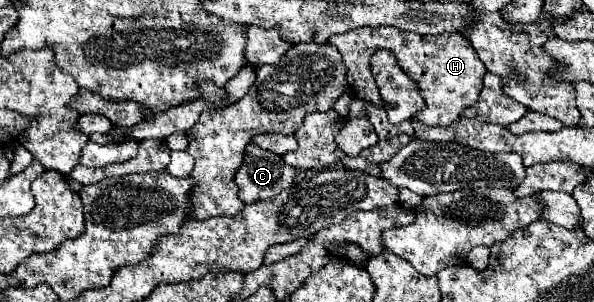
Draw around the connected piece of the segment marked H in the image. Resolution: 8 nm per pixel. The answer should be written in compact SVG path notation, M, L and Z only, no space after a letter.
M366 26L360 30L352 30L348 34L334 34L328 40L328 44L340 50L346 66L346 80L352 92L378 106L382 106L382 102L378 88L372 80L372 72L368 70L368 60L380 48L392 50L404 72L420 86L426 106L424 110L414 114L414 118L428 126L448 126L456 122L464 108L476 104L476 98L482 90L482 78L486 74L486 66L480 62L476 50L472 50L472 44L462 34L444 32L438 36L420 36L414 32L400 32L398 28L388 28L388 26L378 26L378 28Z

